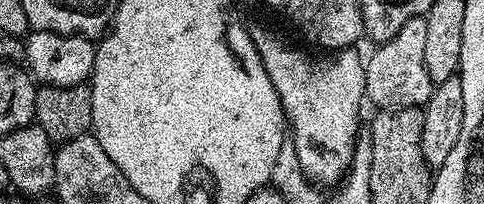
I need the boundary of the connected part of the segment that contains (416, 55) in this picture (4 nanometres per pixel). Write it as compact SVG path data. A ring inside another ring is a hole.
M422 16L407 20L391 40L380 43L364 63L365 98L381 110L402 110L412 106L421 108L433 94L434 82L427 76L423 64L423 47L427 41L427 20Z

